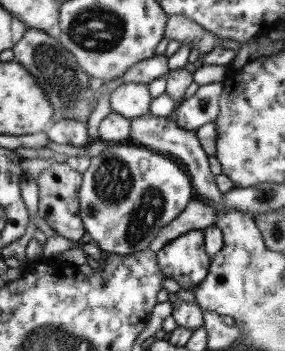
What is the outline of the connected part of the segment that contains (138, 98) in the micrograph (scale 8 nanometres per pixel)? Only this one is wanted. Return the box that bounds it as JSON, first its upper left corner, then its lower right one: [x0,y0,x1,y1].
[110,83,152,120]

